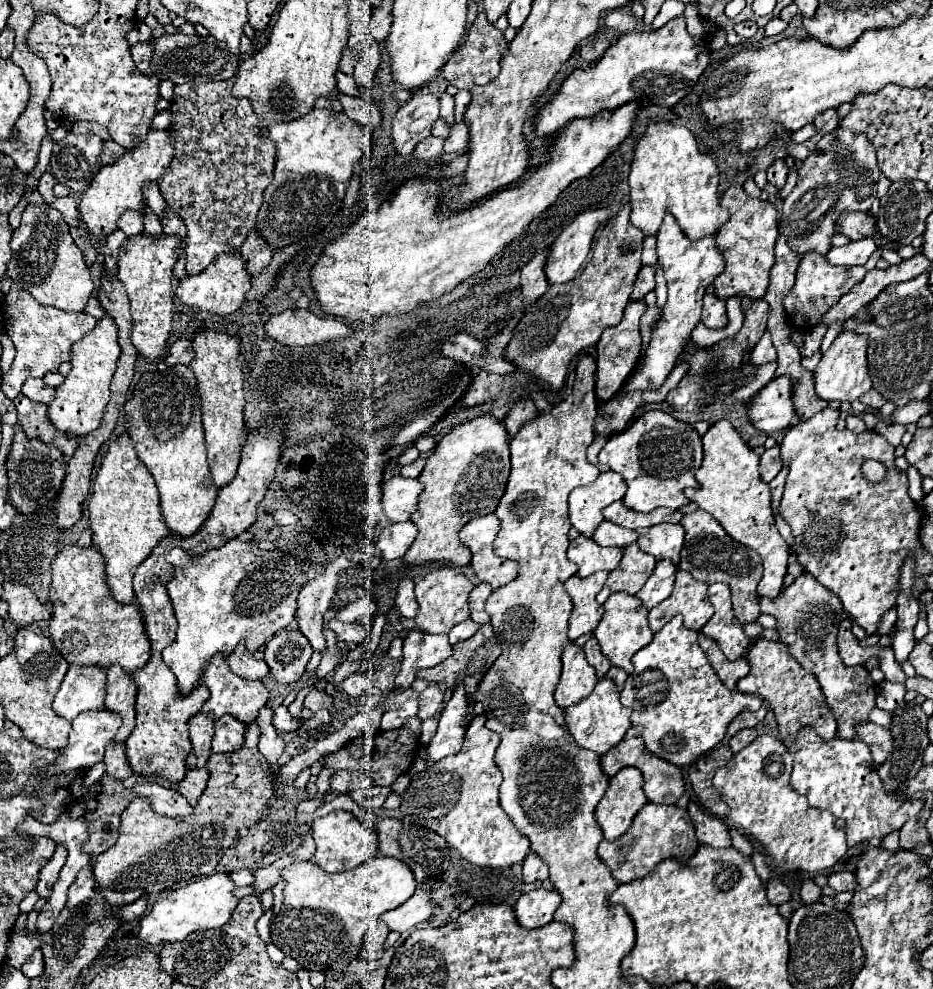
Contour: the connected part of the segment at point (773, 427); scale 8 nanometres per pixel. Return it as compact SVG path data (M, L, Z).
M782 375L772 379L758 391L758 395L750 403L752 425L766 435L790 429L792 421L796 419L792 397L794 383L790 381L790 377Z

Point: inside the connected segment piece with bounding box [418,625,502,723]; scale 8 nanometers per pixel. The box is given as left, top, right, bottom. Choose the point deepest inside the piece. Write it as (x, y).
(472, 658)

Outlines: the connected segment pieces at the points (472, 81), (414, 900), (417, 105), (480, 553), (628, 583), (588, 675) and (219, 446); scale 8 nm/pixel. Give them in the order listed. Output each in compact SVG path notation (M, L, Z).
M478 13L478 17L474 19L468 35L466 35L466 41L458 45L458 49L454 51L452 59L448 61L448 65L444 65L444 77L456 85L458 89L472 89L476 85L486 85L490 83L498 71L500 71L500 59L504 57L508 49L508 41L504 39L502 31L498 31L488 19L484 13Z
M424 883L406 903L382 915L390 931L404 933L406 929L426 921L432 915L432 885Z
M414 93L412 99L398 109L392 119L392 145L398 157L410 155L414 147L430 135L438 111L438 97L430 93Z
M484 515L478 519L472 519L464 525L460 531L460 541L472 551L472 569L476 577L484 583L490 583L492 589L498 589L518 575L518 563L510 559L502 559L494 555L492 543L500 531L498 517Z
M630 543L624 549L624 557L622 557L620 565L614 571L610 571L606 585L596 595L596 601L604 603L608 599L608 595L612 595L616 591L626 591L630 595L636 595L642 589L642 585L646 583L646 579L650 577L650 573L654 571L654 565L656 565L654 557L640 551L640 547L636 543Z
M570 641L562 649L562 675L554 689L554 699L558 707L568 707L590 695L598 677L594 669L588 665L582 649Z
M204 329L192 341L194 361L190 363L192 373L198 383L198 393L202 399L202 423L206 435L206 451L208 451L208 467L214 479L216 489L222 489L236 477L236 467L240 463L240 453L244 445L244 391L242 391L242 349L240 341L226 333L216 333Z

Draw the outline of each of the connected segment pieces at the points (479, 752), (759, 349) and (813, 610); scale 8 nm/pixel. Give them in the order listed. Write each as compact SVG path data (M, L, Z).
M474 715L460 753L450 755L440 763L436 761L412 775L412 781L402 795L400 811L416 825L436 831L470 863L502 869L522 863L530 851L530 841L514 829L498 805L498 787L502 783L500 769L494 763L498 743L500 735L484 727L484 715Z
M766 329L766 333L764 333L762 339L760 339L760 343L752 349L752 361L754 361L756 365L766 365L766 363L770 363L770 361L774 361L774 359L776 359L776 349L774 349L774 345L772 345L770 331Z
M802 573L800 577L796 577L796 581L786 587L786 591L776 597L776 599L760 599L760 611L772 615L778 621L776 631L780 633L780 641L786 643L790 655L808 671L812 671L822 687L822 693L826 695L826 703L830 707L830 711L834 713L836 721L838 721L838 737L842 739L854 739L856 737L856 725L868 721L870 711L876 707L874 699L876 699L876 683L870 679L868 669L866 667L846 667L838 655L838 647L836 647L836 633L838 633L838 623L844 619L844 609L840 599L826 589L822 583L818 583L818 579L810 573Z

